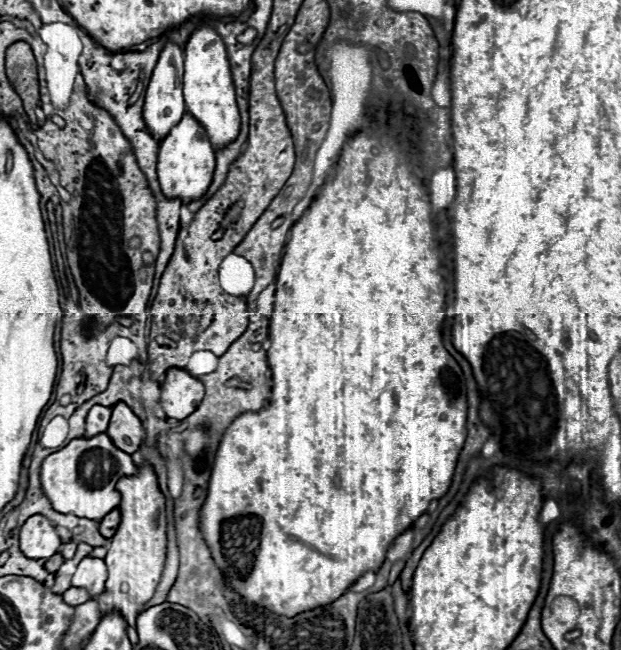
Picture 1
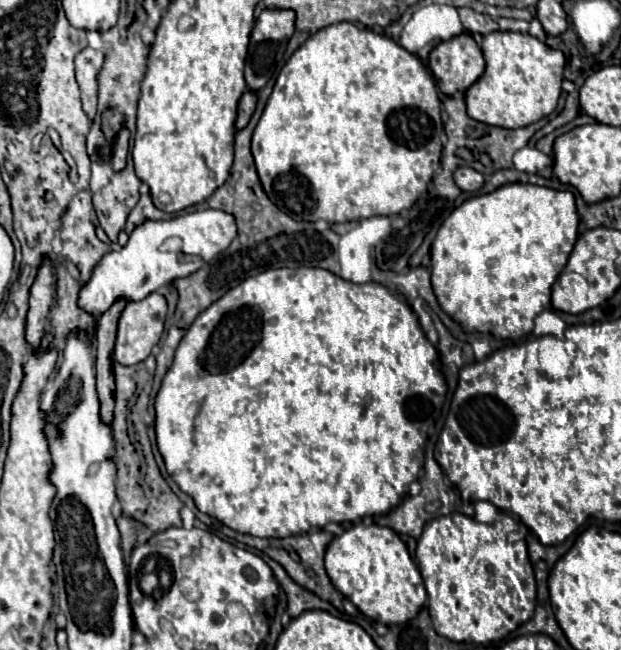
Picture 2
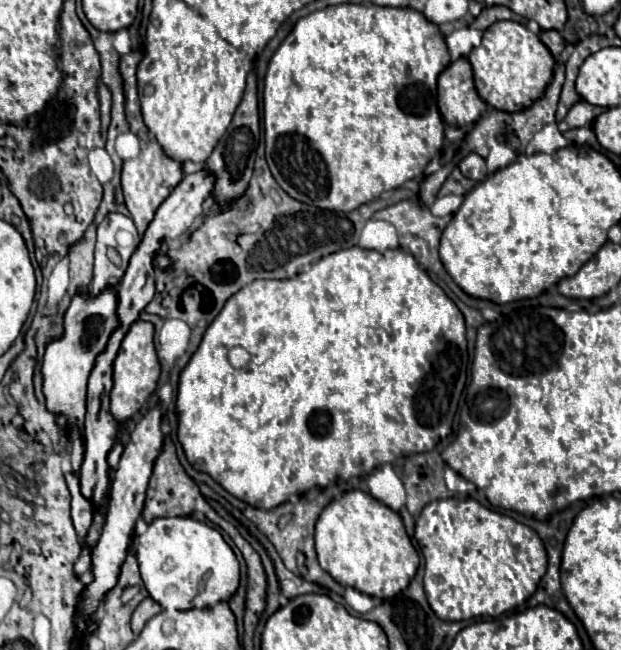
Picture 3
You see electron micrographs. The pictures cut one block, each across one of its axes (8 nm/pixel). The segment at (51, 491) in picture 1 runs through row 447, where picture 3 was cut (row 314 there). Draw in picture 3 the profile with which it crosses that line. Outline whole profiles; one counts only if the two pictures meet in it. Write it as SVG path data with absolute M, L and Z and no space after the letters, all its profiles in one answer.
M108 288L100 296L74 296L70 308L64 314L64 336L52 344L48 344L44 362L42 362L42 374L44 374L44 394L46 394L46 406L50 412L58 412L66 424L72 420L78 420L78 426L82 428L84 412L86 412L86 384L90 370L94 366L96 356L104 350L110 332L118 326L116 312L116 292Z

